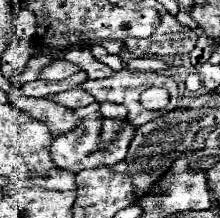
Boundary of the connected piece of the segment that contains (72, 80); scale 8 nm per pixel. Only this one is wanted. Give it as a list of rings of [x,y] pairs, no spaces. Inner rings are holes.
[[[76,73],[64,81],[30,81],[30,83],[24,83],[22,85],[22,91],[28,95],[28,97],[48,97],[48,95],[54,95],[54,93],[60,93],[60,91],[68,91],[80,83],[84,83],[88,79],[86,73]]]

